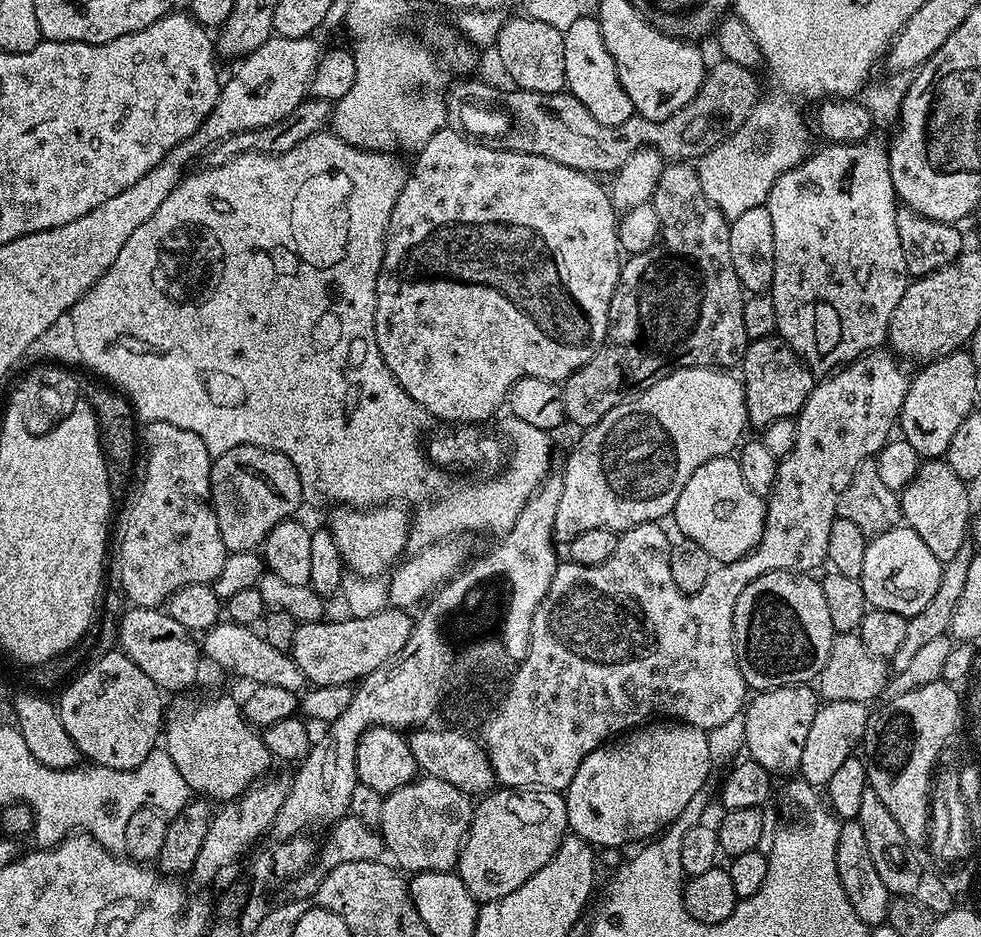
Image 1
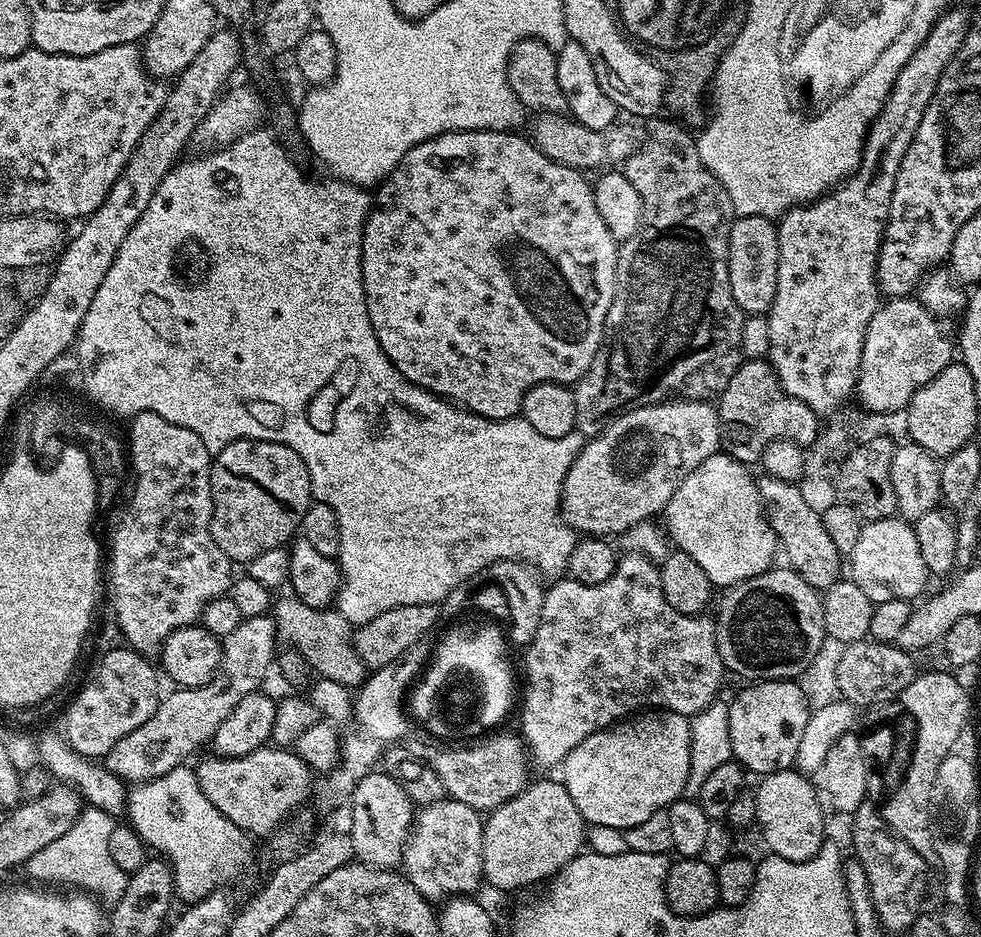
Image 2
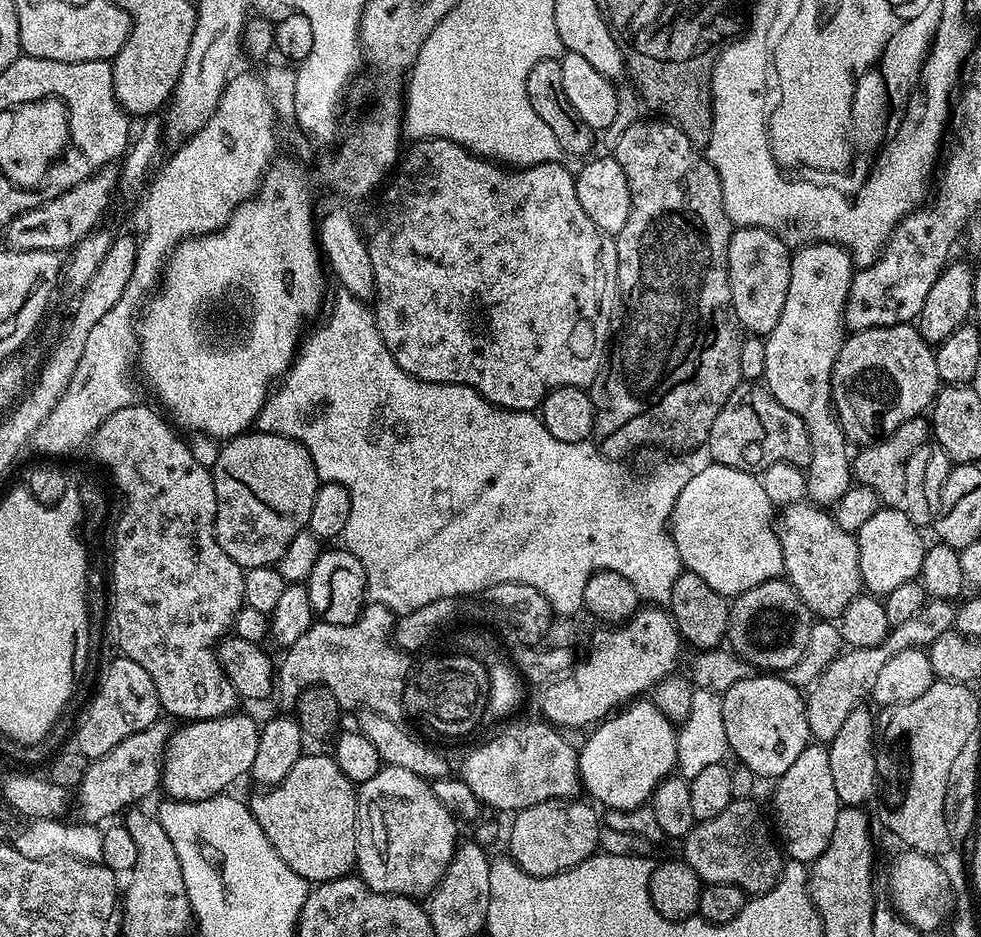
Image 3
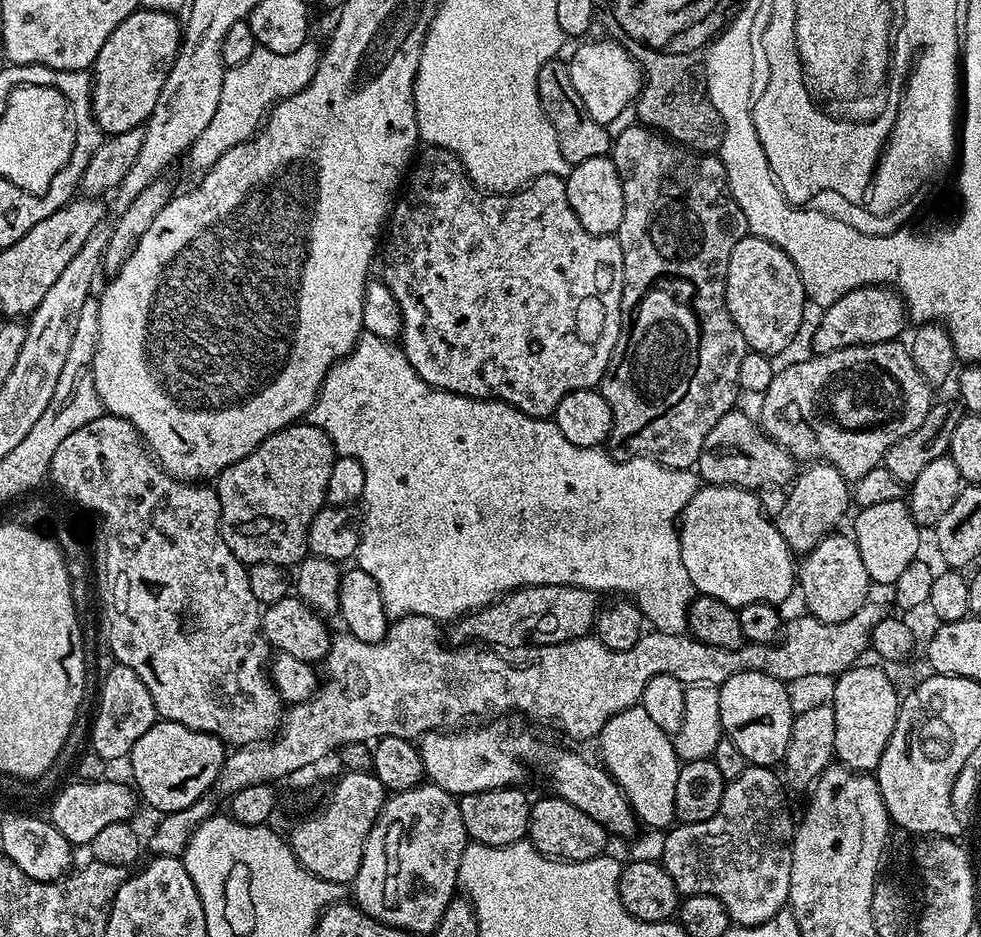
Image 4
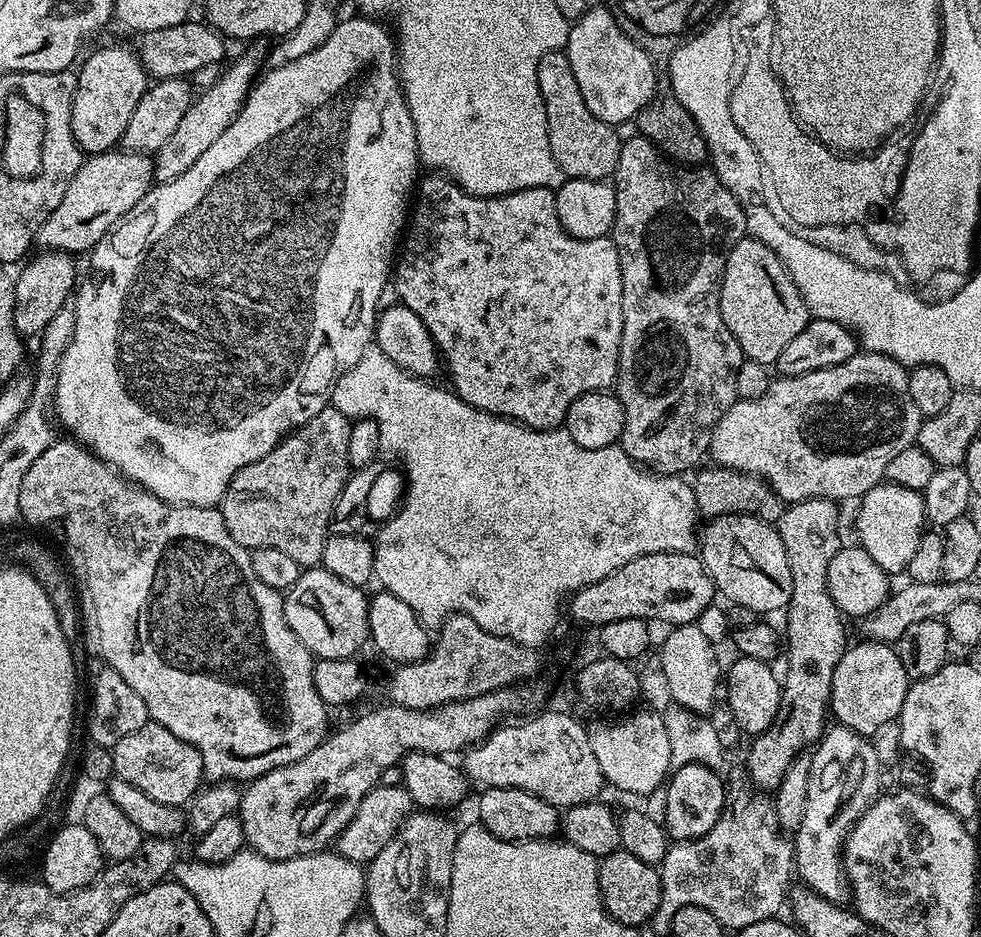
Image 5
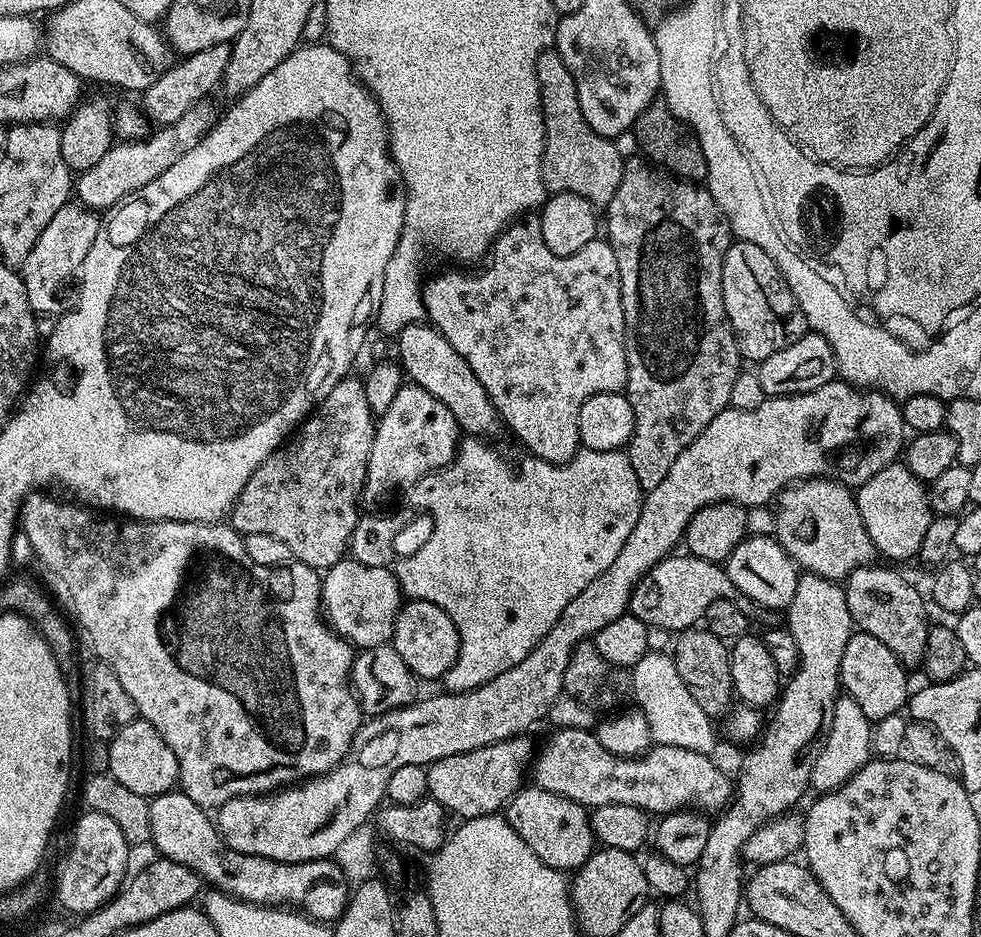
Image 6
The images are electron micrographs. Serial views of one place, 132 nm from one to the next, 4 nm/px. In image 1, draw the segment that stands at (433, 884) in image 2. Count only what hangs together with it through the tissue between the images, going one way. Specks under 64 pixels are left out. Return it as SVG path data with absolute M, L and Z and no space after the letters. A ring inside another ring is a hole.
M424 774L411 780L406 786L398 786L398 790L383 797L378 831L380 837L384 839L387 855L389 857L392 855L391 859L405 873L451 872L455 869L456 860L460 856L460 847L464 845L464 836L472 821L473 811L474 804L467 793L458 789L457 786L452 786L450 782L446 782L442 778L434 778Z

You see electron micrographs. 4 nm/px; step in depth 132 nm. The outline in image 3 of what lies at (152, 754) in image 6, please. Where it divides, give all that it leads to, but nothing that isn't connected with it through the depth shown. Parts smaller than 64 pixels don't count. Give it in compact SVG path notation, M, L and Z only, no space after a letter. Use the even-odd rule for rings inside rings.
M237 710L229 712L226 716L219 716L218 718L210 718L209 720L193 720L180 726L180 729L173 731L168 738L168 745L164 748L164 762L160 770L160 783L163 791L168 791L167 795L173 800L205 800L211 796L219 796L231 786L235 780L240 780L243 776L247 777L251 773L254 766L254 758L257 757L258 742L260 736L261 725L252 721L250 717L243 716L243 711Z

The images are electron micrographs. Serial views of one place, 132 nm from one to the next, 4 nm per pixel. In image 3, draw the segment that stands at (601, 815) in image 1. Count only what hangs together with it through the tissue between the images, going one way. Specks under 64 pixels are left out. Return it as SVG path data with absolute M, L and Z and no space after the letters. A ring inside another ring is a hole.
M637 698L623 710L601 720L587 733L588 741L582 746L580 744L578 748L580 783L583 791L588 791L597 805L604 804L605 809L626 812L647 805L659 784L676 772L677 731L677 725L662 714L658 706L648 698Z

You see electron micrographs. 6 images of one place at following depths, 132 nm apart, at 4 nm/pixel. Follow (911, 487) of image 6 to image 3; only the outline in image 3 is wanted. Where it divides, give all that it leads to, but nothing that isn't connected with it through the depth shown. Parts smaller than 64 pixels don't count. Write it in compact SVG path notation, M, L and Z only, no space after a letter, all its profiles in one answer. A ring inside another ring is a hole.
M881 506L874 518L870 518L870 522L866 522L866 526L855 533L860 579L871 595L877 598L886 597L890 590L902 586L902 582L910 582L919 577L926 547L926 540L920 537L920 532L918 525L910 522L903 510Z

